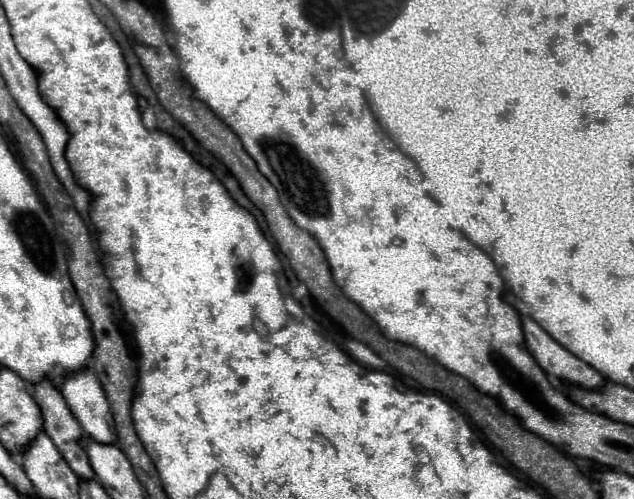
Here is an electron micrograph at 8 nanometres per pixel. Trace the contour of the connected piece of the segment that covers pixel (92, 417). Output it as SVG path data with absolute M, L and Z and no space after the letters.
M90 368L64 376L60 384L60 392L68 408L84 428L84 434L88 434L100 444L116 442L114 418L106 394L100 382L96 382L96 376Z

